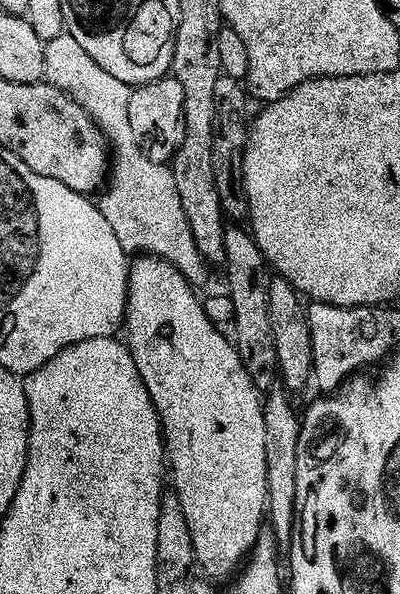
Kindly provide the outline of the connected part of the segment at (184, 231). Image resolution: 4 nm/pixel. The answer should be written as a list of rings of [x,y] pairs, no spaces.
[[[64,33],[50,40],[43,56],[46,82],[77,101],[77,105],[81,105],[81,109],[85,109],[85,113],[89,113],[91,120],[102,129],[113,148],[109,182],[98,196],[97,206],[105,221],[109,221],[109,229],[117,233],[121,249],[131,257],[144,255],[163,259],[173,264],[192,287],[202,289],[211,279],[212,268],[193,239],[189,217],[185,217],[185,205],[181,205],[181,193],[177,193],[174,170],[168,164],[149,161],[149,157],[143,155],[137,137],[133,137],[133,125],[129,125],[129,101],[133,88],[105,73],[105,69],[81,49],[81,44],[72,35]]]

